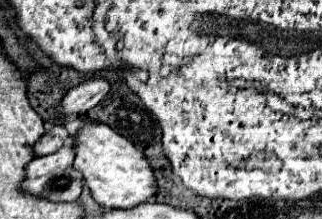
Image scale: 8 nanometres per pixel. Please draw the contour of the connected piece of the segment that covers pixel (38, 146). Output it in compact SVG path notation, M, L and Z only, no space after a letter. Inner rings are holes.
M53 125L51 131L47 131L45 137L41 137L41 141L37 141L37 143L33 145L33 153L35 153L37 157L49 155L49 153L53 153L53 151L59 151L59 149L65 145L65 141L69 141L67 129L65 129L63 125Z

